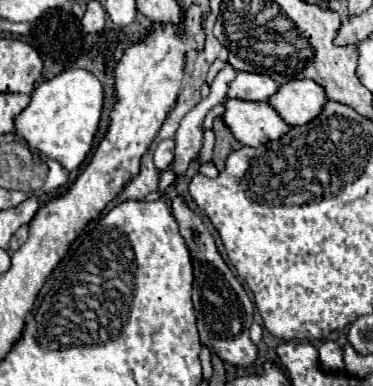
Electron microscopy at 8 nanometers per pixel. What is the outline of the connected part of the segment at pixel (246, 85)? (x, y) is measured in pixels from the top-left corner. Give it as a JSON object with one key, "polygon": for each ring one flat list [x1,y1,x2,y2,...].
{"polygon":[[239,71,235,81,229,85,227,97,237,97,245,101,265,101,277,91,277,83,269,75]]}

